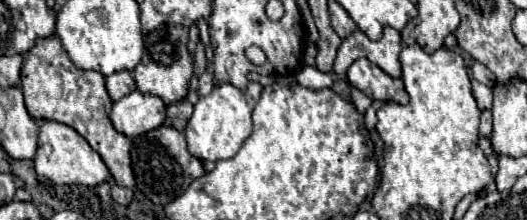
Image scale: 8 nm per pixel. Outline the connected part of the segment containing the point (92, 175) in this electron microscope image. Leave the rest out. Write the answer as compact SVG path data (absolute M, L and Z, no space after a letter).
M43 121L39 133L39 149L33 159L37 175L53 181L53 183L65 183L65 185L85 185L85 187L97 187L111 179L111 173L107 165L103 163L101 155L91 149L91 145L71 127L55 121Z

